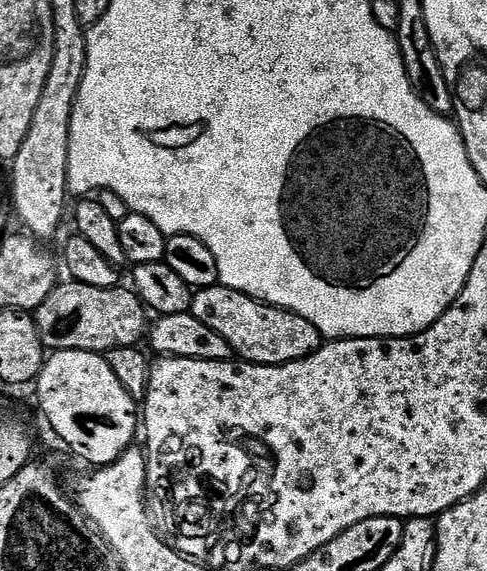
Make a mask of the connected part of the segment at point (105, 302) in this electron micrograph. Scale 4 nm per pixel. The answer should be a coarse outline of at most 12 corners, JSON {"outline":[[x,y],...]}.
{"outline":[[59,283],[36,309],[47,350],[133,348],[148,309],[129,287]]}

